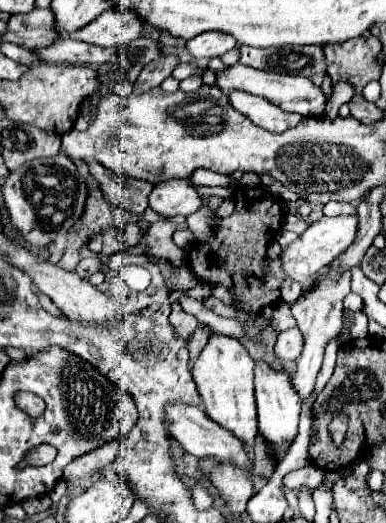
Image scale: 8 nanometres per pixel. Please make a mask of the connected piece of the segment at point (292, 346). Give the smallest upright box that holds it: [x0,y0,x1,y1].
[275,329,303,361]

